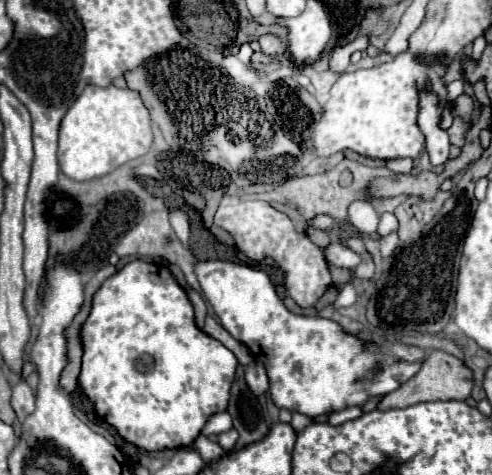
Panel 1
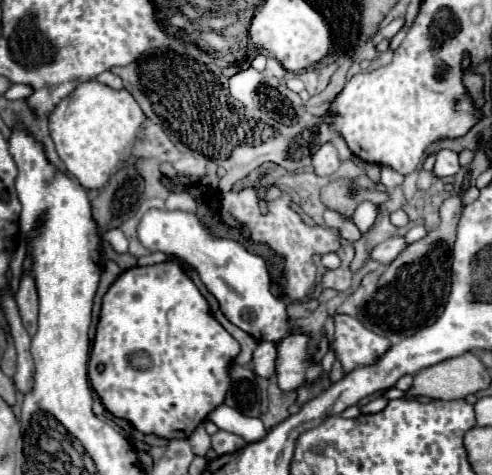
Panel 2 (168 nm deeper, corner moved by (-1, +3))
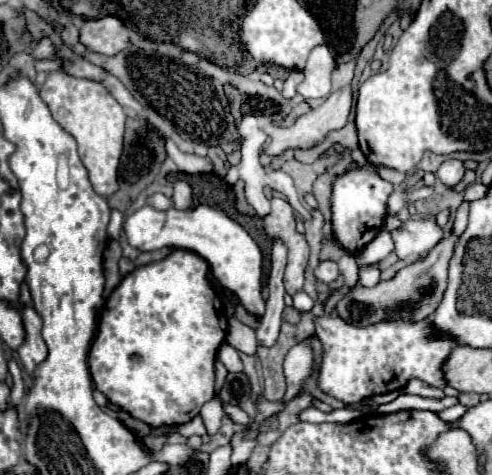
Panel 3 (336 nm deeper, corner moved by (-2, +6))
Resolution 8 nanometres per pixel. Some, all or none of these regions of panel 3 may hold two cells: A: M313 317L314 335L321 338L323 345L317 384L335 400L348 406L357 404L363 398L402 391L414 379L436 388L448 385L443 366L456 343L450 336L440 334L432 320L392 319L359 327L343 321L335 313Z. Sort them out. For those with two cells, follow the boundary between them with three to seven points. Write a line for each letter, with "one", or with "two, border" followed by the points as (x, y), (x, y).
A: one

